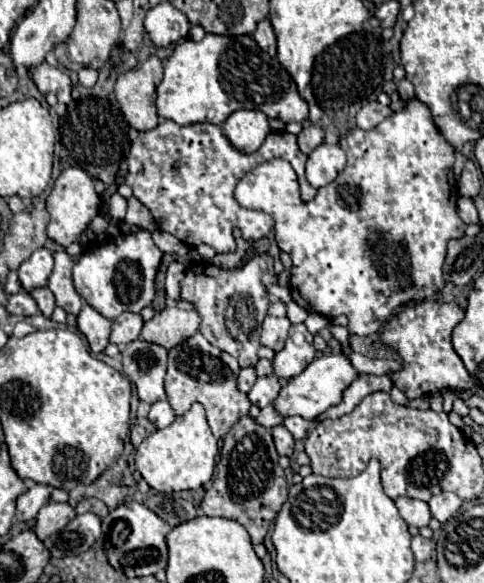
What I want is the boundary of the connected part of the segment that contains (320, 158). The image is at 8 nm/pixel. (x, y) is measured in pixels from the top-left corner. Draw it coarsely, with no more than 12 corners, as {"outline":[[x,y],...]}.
{"outline":[[318,145],[306,161],[306,179],[320,189],[346,167],[340,145]]}

